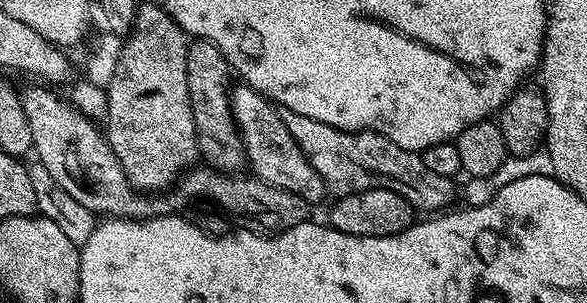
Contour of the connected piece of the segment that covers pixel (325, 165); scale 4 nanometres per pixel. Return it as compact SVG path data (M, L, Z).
M285 112L283 119L290 135L294 135L298 147L306 155L306 159L314 167L314 171L318 171L318 175L324 181L325 190L329 194L344 197L347 193L357 193L363 189L393 189L395 193L402 195L412 204L413 210L425 209L428 212L425 214L428 215L447 210L451 206L448 204L455 199L456 195L458 197L457 182L453 178L430 171L430 167L426 167L426 163L422 163L419 152L398 147L398 143L394 143L389 137L371 131L339 129L297 113Z

